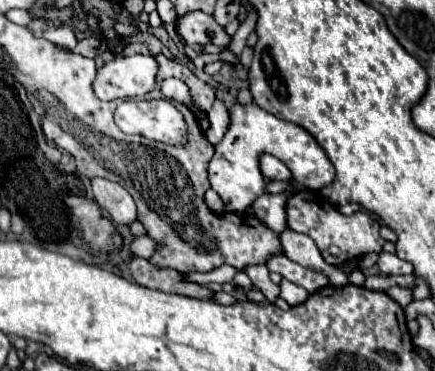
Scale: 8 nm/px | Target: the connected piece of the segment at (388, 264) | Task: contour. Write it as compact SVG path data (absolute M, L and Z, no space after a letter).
M385 251L379 253L377 267L385 275L409 275L409 273L413 273L413 265L409 261L401 261L397 255L385 253Z

